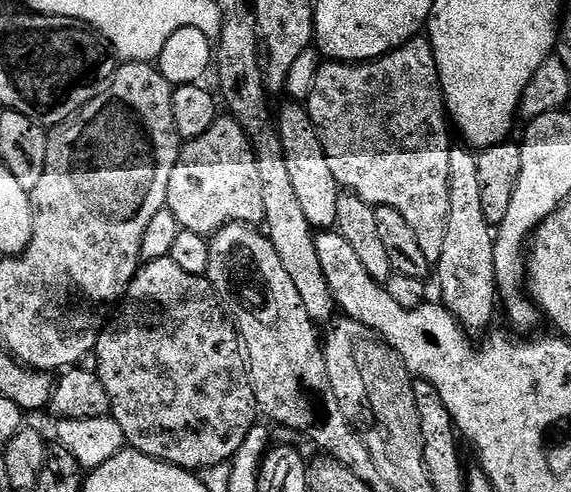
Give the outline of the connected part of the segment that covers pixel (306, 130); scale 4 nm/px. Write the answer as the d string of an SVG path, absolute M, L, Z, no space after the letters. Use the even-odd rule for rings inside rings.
M288 103L277 113L277 128L285 163L289 167L289 180L297 194L300 206L305 210L305 219L309 219L311 228L316 231L331 231L337 223L337 199L341 187L329 168L329 159L321 147L321 139L311 122L306 108L299 103Z

